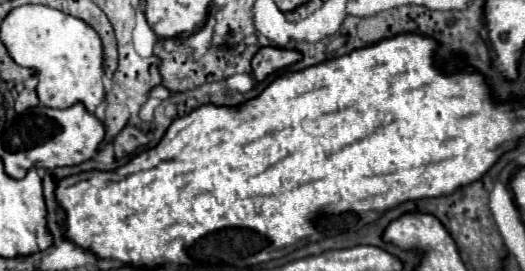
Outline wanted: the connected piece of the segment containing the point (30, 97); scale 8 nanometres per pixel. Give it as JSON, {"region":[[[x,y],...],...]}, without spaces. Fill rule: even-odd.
{"region":[[[24,88],[24,90],[18,94],[18,98],[16,98],[16,112],[22,114],[24,110],[34,108],[34,106],[38,106],[36,90],[28,90],[28,88]]]}

